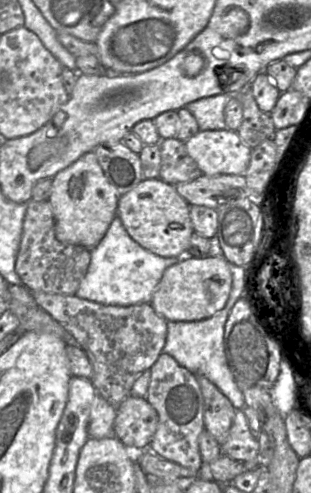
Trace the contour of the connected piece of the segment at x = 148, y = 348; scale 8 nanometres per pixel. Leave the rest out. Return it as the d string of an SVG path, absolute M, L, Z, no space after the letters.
M31 292L37 305L59 322L88 355L93 367L91 381L96 392L114 408L131 395L135 380L150 369L163 352L167 320L150 303L104 305L76 295Z

